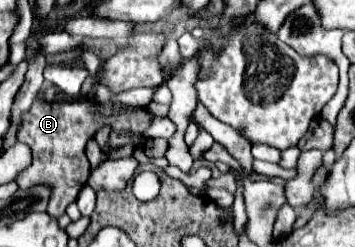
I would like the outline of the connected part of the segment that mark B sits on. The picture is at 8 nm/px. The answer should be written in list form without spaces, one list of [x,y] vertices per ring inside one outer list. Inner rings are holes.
[[[36,99],[32,107],[22,115],[16,139],[20,143],[30,145],[32,149],[32,165],[24,169],[16,181],[22,189],[34,187],[36,183],[48,183],[52,187],[52,199],[47,207],[47,213],[52,217],[60,217],[60,213],[66,211],[66,207],[76,201],[80,189],[86,185],[90,177],[90,163],[86,159],[86,143],[102,129],[110,127],[112,131],[132,131],[132,133],[142,133],[150,127],[152,123],[152,113],[148,109],[138,109],[138,107],[124,107],[120,103],[82,103],[82,99],[76,101],[54,101],[46,103]],[[94,105],[100,107],[112,107],[118,105],[124,111],[116,115],[100,115],[98,111],[92,111]]]

